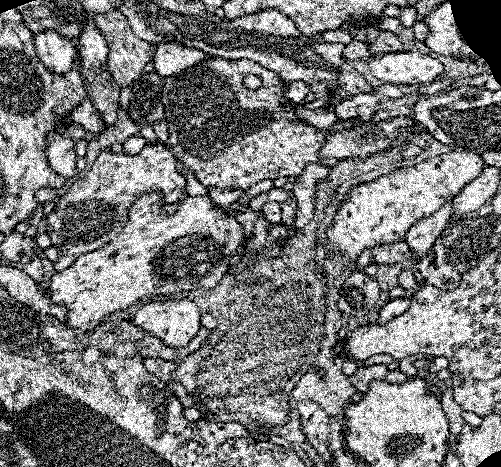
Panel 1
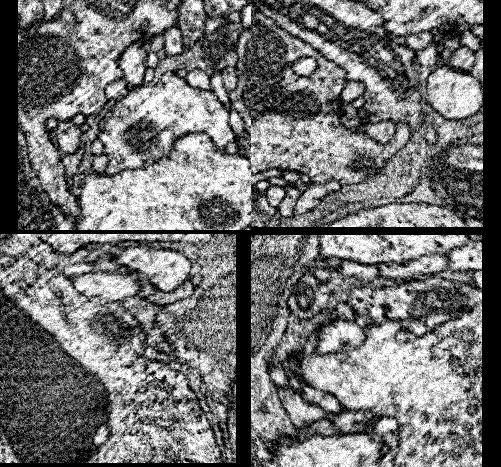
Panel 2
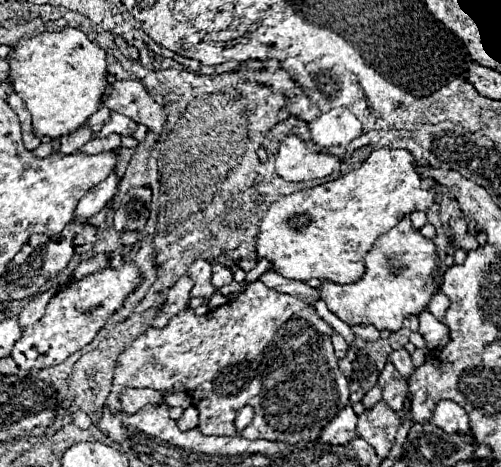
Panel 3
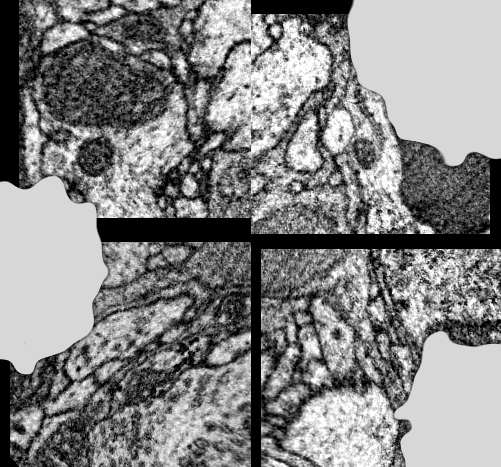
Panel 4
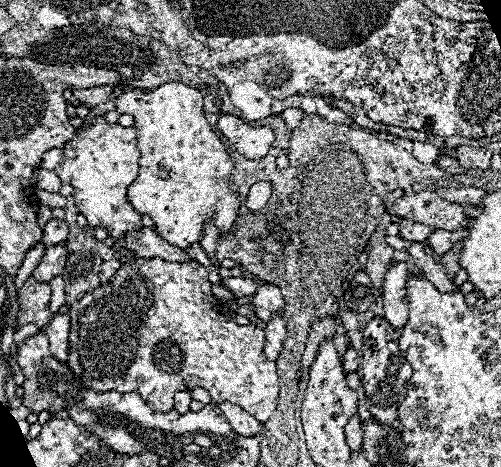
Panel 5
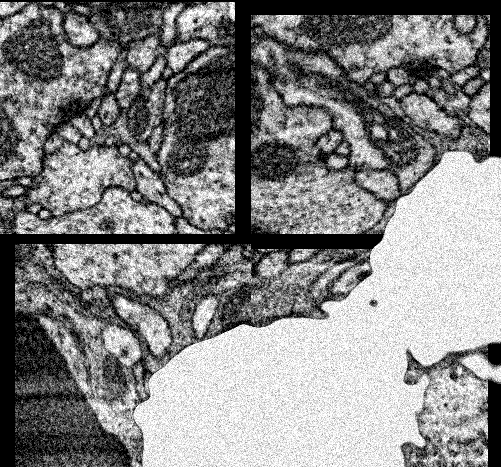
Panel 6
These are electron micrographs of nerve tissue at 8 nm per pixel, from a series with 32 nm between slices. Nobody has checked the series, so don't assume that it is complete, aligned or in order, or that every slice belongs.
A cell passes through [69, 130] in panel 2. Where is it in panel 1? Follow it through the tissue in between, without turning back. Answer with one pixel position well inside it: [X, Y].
[16, 248]

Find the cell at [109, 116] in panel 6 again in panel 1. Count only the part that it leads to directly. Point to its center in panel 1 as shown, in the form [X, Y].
[86, 114]

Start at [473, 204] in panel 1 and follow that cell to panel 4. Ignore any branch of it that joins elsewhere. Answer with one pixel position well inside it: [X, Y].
[73, 397]

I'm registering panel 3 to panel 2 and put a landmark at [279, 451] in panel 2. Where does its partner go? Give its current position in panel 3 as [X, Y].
[110, 79]

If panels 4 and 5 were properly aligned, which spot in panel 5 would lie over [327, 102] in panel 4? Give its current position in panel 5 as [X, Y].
[218, 100]

